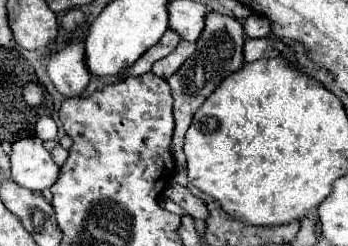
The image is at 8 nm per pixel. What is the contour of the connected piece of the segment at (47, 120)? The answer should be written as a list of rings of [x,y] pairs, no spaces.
[[[41,117],[37,121],[37,137],[41,141],[51,141],[51,139],[57,139],[57,125],[51,117]]]

